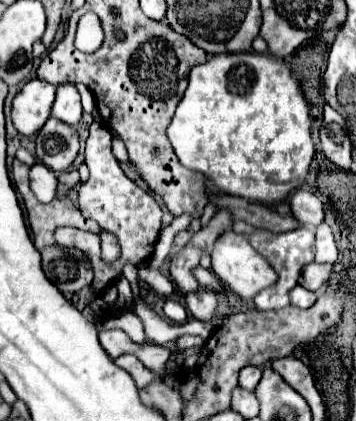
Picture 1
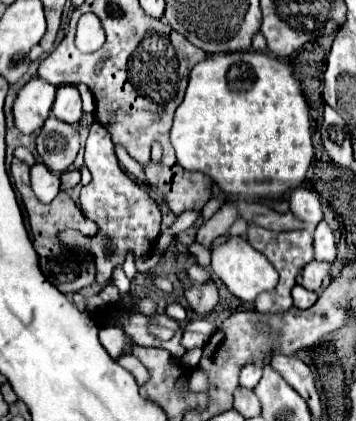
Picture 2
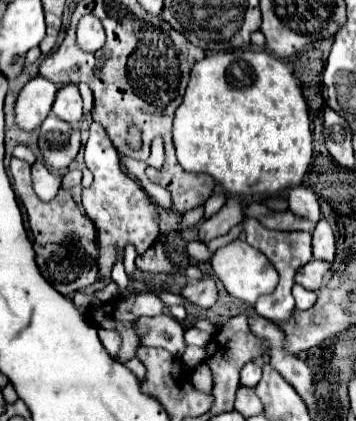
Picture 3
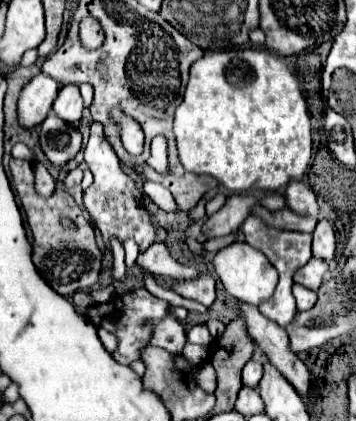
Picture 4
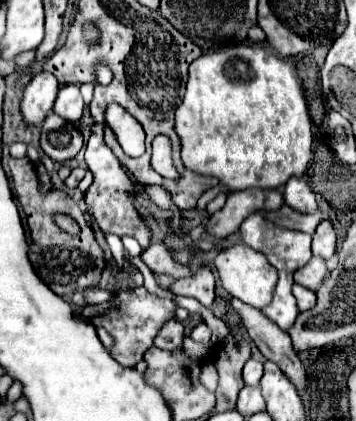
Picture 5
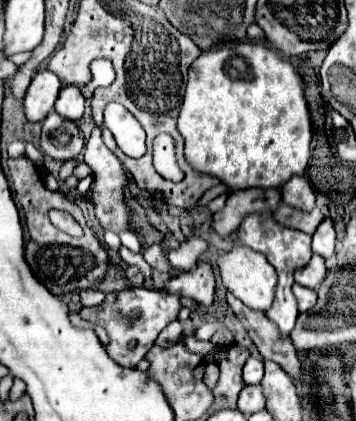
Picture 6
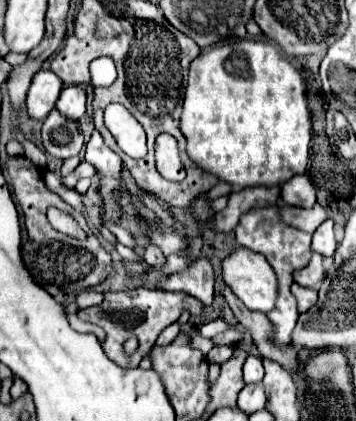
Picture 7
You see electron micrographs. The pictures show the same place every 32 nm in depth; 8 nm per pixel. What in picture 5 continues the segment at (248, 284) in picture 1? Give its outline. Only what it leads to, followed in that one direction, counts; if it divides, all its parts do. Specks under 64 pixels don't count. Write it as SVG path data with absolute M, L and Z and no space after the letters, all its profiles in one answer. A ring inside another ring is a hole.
M234 244L232 248L228 248L228 250L224 250L216 256L216 268L218 268L218 274L220 274L222 286L234 298L238 298L244 304L258 308L258 310L266 308L272 302L278 276L276 276L276 270L268 264L268 260L260 252L252 250L246 244Z

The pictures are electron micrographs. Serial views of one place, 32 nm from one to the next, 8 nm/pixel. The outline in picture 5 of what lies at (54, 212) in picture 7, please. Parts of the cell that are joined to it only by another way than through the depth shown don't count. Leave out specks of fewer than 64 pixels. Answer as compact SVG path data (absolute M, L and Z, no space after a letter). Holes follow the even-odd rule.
M55 214L53 215L53 219L55 223L64 231L71 233L71 234L78 234L80 232L80 228L74 220L63 214Z

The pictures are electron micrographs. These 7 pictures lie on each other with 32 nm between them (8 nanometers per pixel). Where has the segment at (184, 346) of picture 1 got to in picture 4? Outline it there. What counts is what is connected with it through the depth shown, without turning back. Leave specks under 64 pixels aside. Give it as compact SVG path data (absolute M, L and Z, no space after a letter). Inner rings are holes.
M194 326L192 330L188 330L186 338L188 338L190 342L194 342L194 344L202 344L202 346L208 346L208 344L212 342L210 332L208 332L206 326Z

